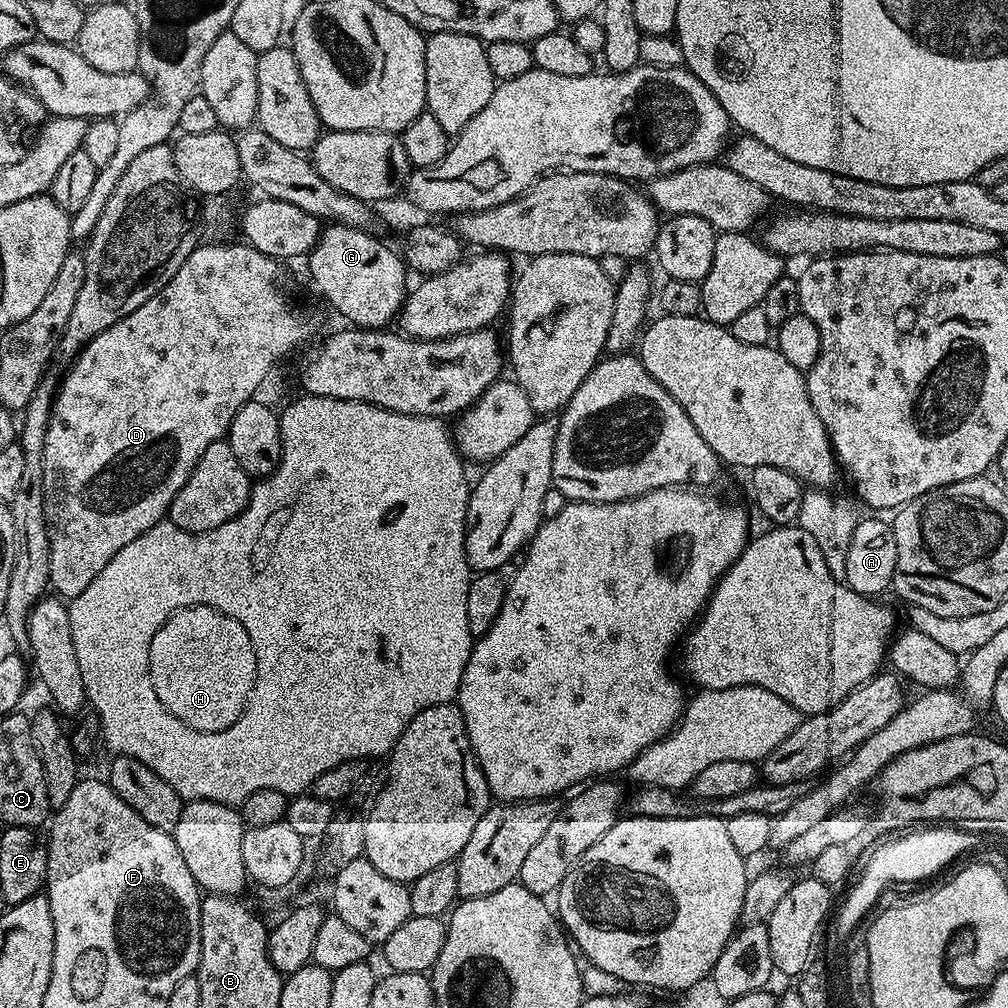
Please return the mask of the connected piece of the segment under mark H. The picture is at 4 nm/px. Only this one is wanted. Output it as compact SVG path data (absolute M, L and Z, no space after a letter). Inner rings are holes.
M204 605L180 609L159 628L148 647L148 665L162 706L204 733L228 729L241 717L257 674L256 651L242 624Z

